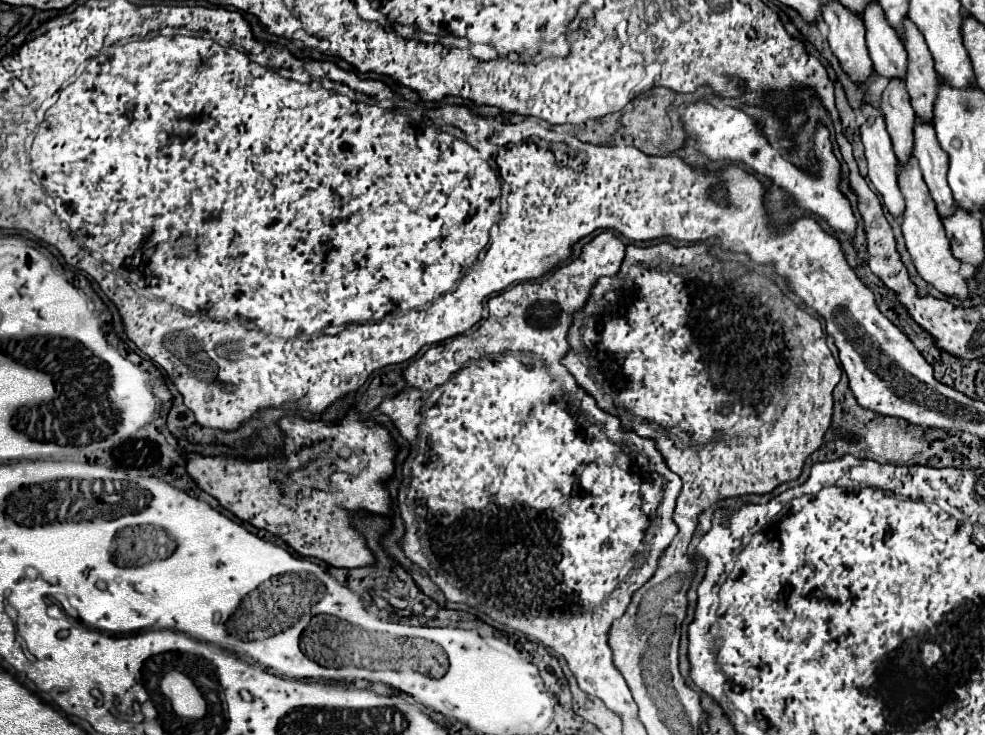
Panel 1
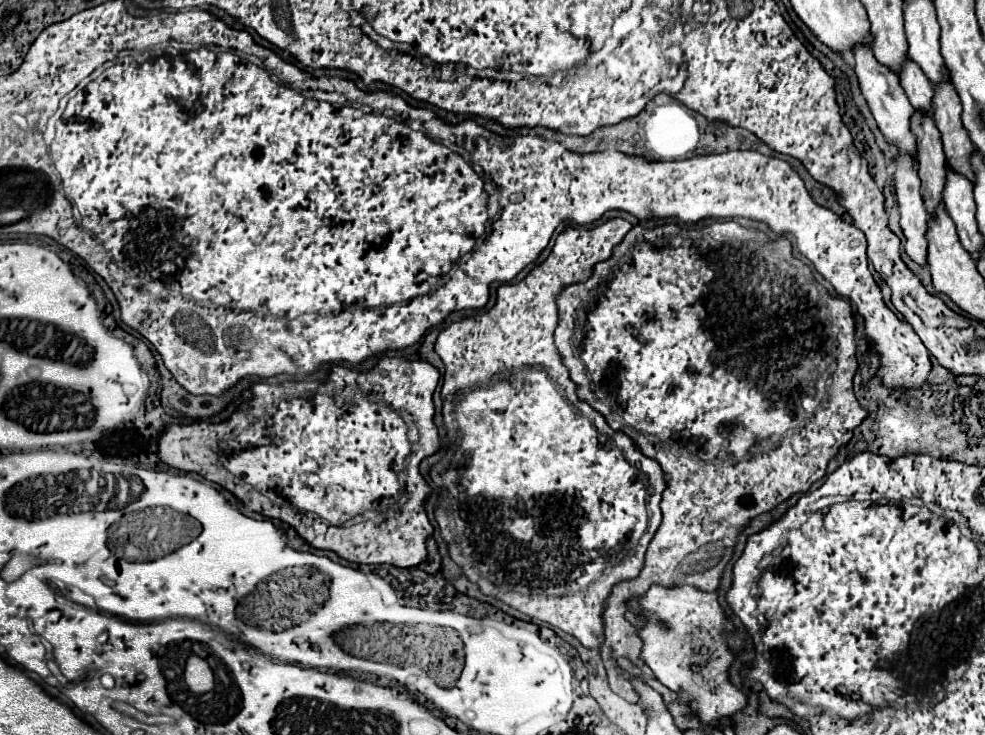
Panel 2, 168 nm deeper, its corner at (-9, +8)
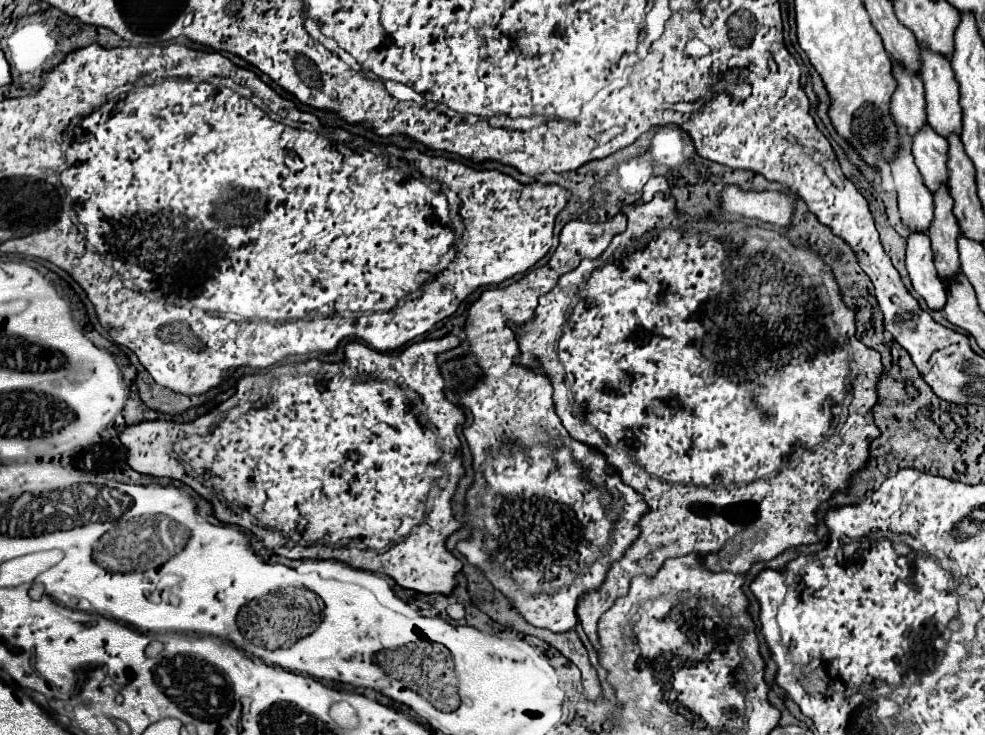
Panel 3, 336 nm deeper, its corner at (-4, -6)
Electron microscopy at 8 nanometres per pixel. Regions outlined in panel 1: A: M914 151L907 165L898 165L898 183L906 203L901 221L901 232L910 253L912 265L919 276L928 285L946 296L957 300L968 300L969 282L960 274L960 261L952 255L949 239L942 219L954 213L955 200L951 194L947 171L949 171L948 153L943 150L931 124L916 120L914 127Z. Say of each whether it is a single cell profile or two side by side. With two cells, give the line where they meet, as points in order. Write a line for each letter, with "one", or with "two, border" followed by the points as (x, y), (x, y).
A: two, border (913, 155), (918, 162), (923, 181), (929, 190), (936, 213), (941, 219)

